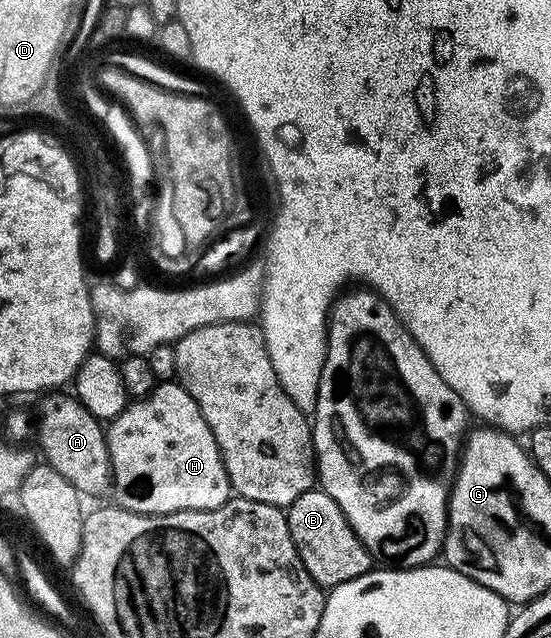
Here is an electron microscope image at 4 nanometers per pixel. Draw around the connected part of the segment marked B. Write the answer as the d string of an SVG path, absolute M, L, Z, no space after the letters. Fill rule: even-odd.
M323 488L302 492L298 500L289 504L286 513L290 540L294 540L294 548L298 548L298 556L306 572L310 572L310 576L319 586L331 588L338 584L346 584L346 580L354 580L373 569L372 553L365 548L362 540L358 540L342 508L334 504L332 497Z

